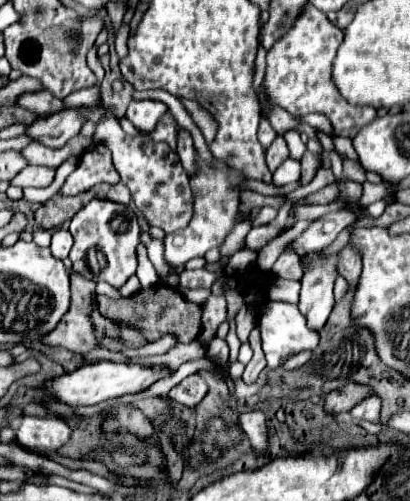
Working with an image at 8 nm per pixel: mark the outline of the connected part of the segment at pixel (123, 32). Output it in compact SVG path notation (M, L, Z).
M122 23L117 38L115 39L115 49L119 58L123 58L128 53L127 40L129 37L129 24Z

